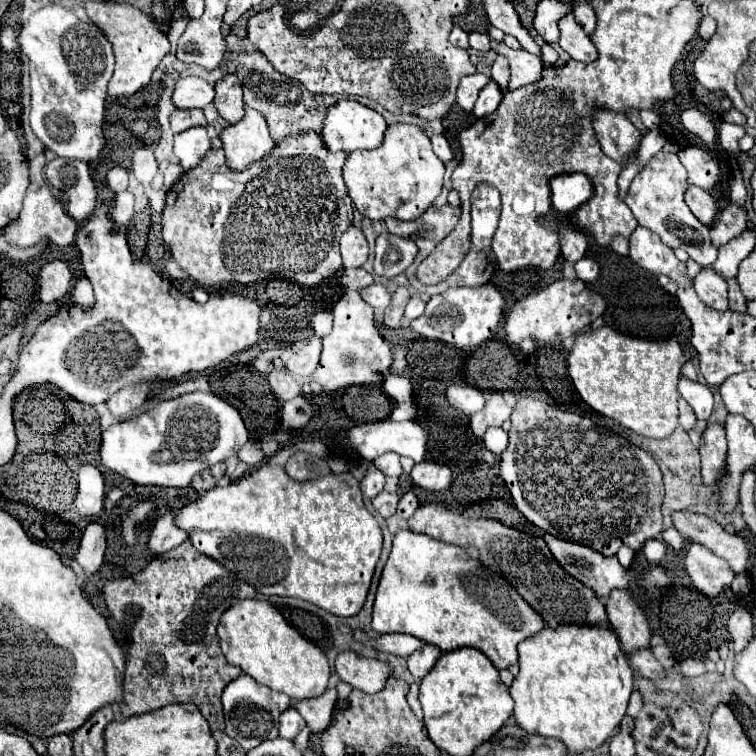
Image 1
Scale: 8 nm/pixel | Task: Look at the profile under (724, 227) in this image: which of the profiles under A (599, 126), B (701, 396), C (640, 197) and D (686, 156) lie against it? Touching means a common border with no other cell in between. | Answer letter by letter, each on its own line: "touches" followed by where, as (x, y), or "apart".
A: apart
B: apart
C: touches (711, 239)
D: apart

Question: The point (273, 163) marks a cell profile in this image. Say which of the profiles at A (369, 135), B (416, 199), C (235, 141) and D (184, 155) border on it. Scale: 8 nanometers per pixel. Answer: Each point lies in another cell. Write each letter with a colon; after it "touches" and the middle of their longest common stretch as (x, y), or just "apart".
A: touches (328, 148)
B: touches (344, 180)
C: touches (245, 167)
D: touches (200, 161)

